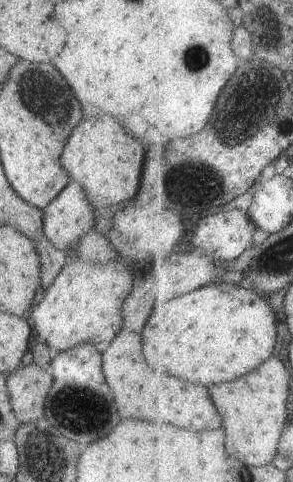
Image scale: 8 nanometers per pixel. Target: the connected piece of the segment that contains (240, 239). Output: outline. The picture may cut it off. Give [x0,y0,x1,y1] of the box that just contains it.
[185,208,256,264]

